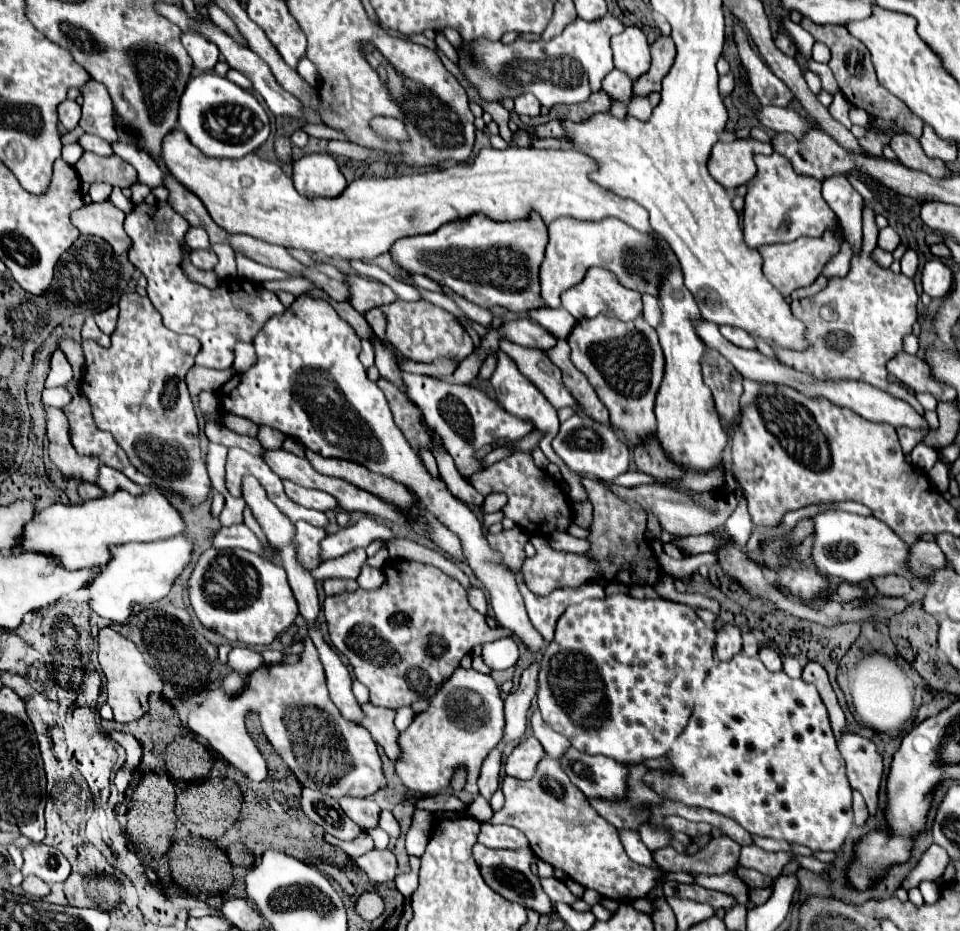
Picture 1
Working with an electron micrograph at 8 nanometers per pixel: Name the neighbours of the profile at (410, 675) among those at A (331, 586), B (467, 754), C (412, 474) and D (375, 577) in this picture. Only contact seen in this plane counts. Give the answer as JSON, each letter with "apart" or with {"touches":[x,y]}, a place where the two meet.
{"A":{"touches":[343,592]},"B":{"touches":[444,681]},"C":{"touches":[508,629]},"D":{"touches":[376,588]}}

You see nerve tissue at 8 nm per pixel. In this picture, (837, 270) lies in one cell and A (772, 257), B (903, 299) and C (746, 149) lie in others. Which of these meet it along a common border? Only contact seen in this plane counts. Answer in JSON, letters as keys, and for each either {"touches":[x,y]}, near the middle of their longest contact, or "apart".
{"A":{"touches":[832,256]},"B":{"touches":[846,274]},"C":"apart"}

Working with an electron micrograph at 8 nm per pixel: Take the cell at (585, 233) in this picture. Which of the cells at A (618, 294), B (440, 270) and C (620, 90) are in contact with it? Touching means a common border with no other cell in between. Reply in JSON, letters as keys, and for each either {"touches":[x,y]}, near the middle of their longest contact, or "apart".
{"A":{"touches":[609,272]},"B":{"touches":[539,269]},"C":"apart"}

